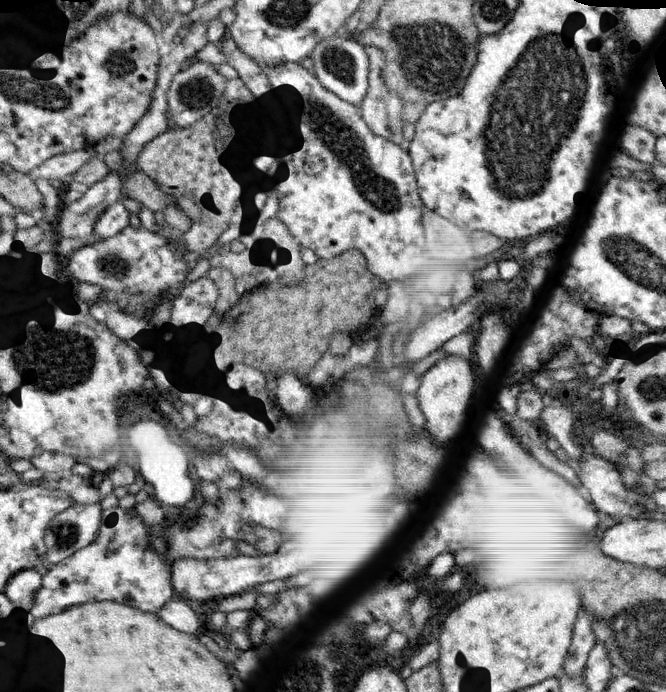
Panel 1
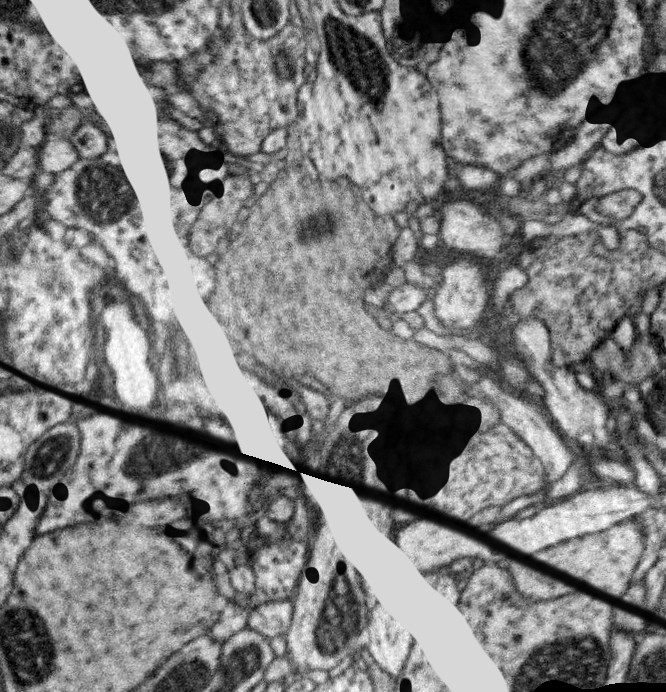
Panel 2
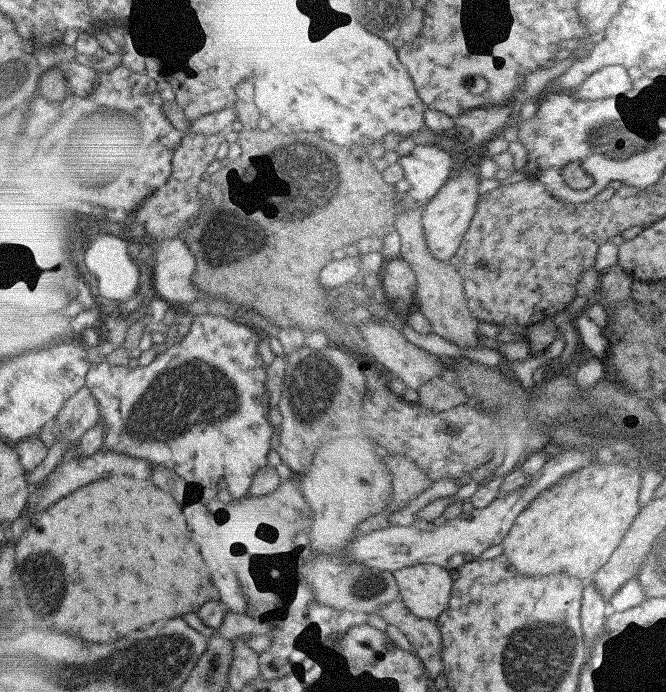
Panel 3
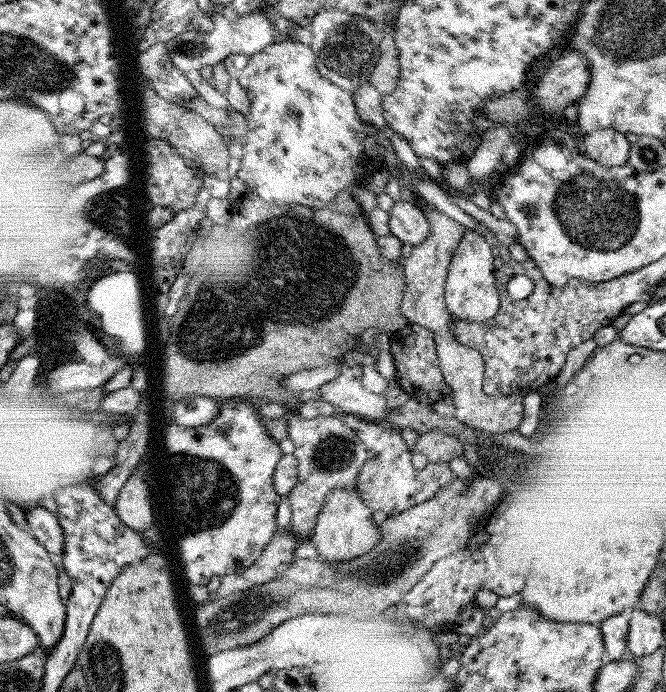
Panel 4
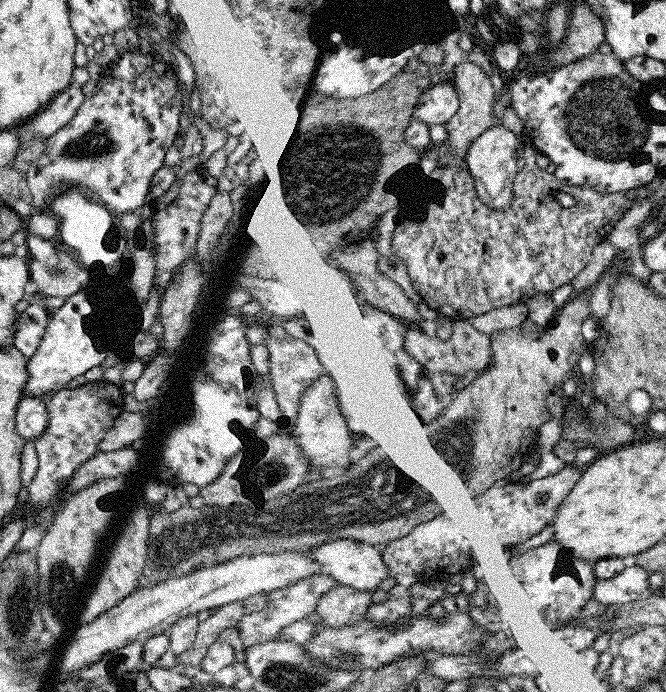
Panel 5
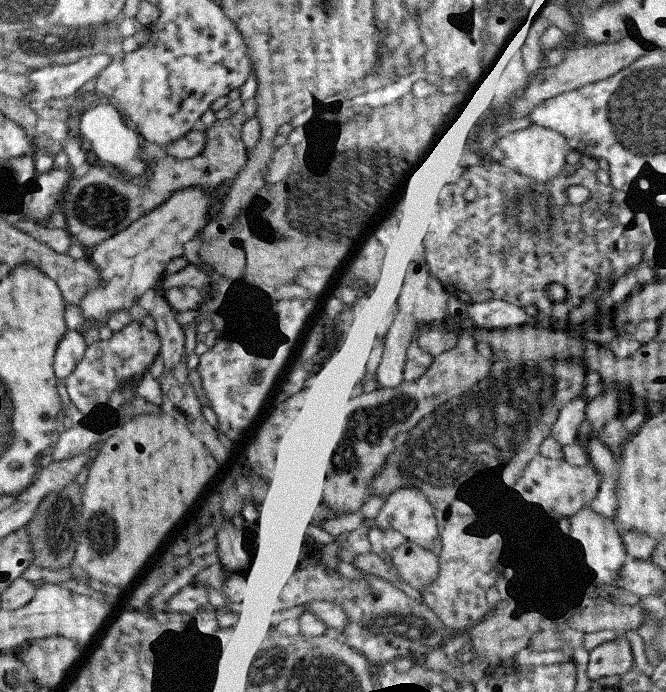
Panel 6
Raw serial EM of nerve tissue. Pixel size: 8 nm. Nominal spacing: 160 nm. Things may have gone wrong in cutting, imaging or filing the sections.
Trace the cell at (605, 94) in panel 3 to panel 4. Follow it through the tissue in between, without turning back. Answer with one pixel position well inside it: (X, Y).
(612, 149)

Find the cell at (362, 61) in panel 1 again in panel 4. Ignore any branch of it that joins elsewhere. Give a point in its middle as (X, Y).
(249, 33)

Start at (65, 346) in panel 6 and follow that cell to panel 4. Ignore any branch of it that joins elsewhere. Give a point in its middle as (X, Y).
(45, 524)

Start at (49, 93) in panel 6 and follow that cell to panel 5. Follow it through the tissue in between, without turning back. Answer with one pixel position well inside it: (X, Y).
(63, 108)

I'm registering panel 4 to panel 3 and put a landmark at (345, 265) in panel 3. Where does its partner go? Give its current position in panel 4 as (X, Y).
(357, 352)

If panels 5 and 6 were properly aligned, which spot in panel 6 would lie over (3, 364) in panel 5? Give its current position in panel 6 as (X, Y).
(35, 317)

